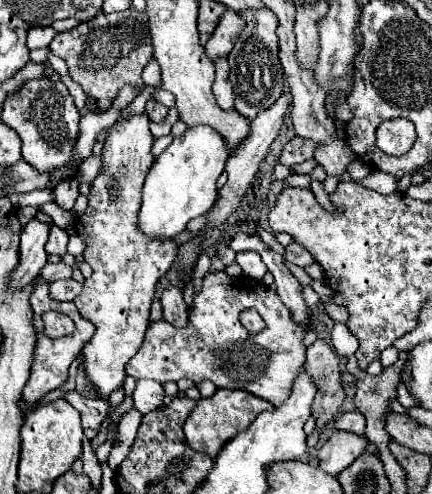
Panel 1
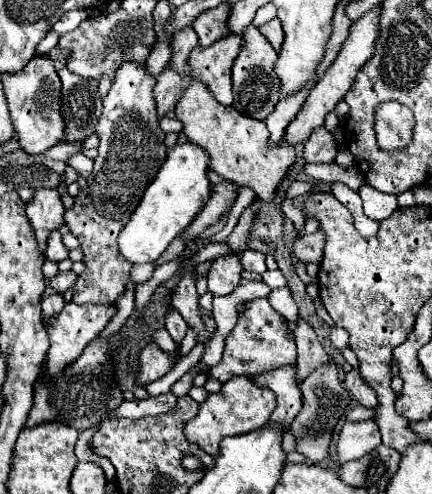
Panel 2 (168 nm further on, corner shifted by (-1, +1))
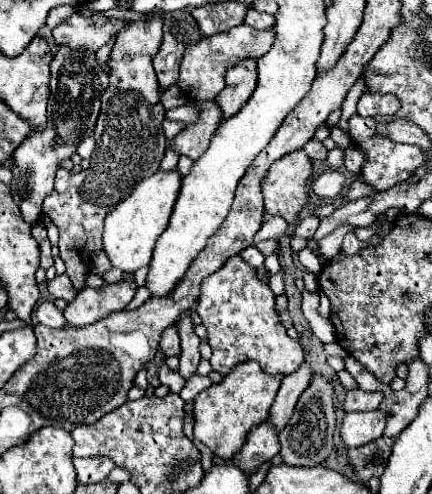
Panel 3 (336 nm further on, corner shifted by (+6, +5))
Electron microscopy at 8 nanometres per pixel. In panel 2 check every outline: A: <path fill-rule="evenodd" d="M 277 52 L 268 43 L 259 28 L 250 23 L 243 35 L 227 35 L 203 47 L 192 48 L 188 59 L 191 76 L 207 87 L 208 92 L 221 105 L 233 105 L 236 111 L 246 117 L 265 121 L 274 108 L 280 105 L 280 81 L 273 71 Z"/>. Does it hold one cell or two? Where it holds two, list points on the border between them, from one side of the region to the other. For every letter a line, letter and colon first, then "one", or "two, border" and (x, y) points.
A: two, border (243, 35), (243, 44), (231, 66), (233, 104)

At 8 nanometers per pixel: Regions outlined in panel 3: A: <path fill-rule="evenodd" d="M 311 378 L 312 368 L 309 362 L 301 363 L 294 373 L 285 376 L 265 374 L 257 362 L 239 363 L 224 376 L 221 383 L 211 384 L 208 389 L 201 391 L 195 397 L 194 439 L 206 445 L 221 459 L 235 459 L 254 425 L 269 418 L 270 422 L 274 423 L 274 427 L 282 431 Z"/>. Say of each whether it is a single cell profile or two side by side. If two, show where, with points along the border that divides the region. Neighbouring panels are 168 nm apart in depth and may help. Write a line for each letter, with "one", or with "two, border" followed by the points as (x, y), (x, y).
A: two, border (282, 376), (278, 390), (269, 407), (268, 417)

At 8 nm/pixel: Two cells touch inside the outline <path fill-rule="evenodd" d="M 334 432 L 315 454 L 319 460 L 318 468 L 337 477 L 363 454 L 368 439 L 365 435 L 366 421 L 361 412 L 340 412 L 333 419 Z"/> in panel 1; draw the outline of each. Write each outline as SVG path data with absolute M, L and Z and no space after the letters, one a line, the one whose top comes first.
M356 410L353 412L340 412L333 420L335 431L352 432L352 434L365 435L366 421L361 412Z
M334 431L328 440L316 450L319 460L318 468L323 472L337 477L348 466L363 454L367 447L368 439L364 435L352 434L352 432Z

